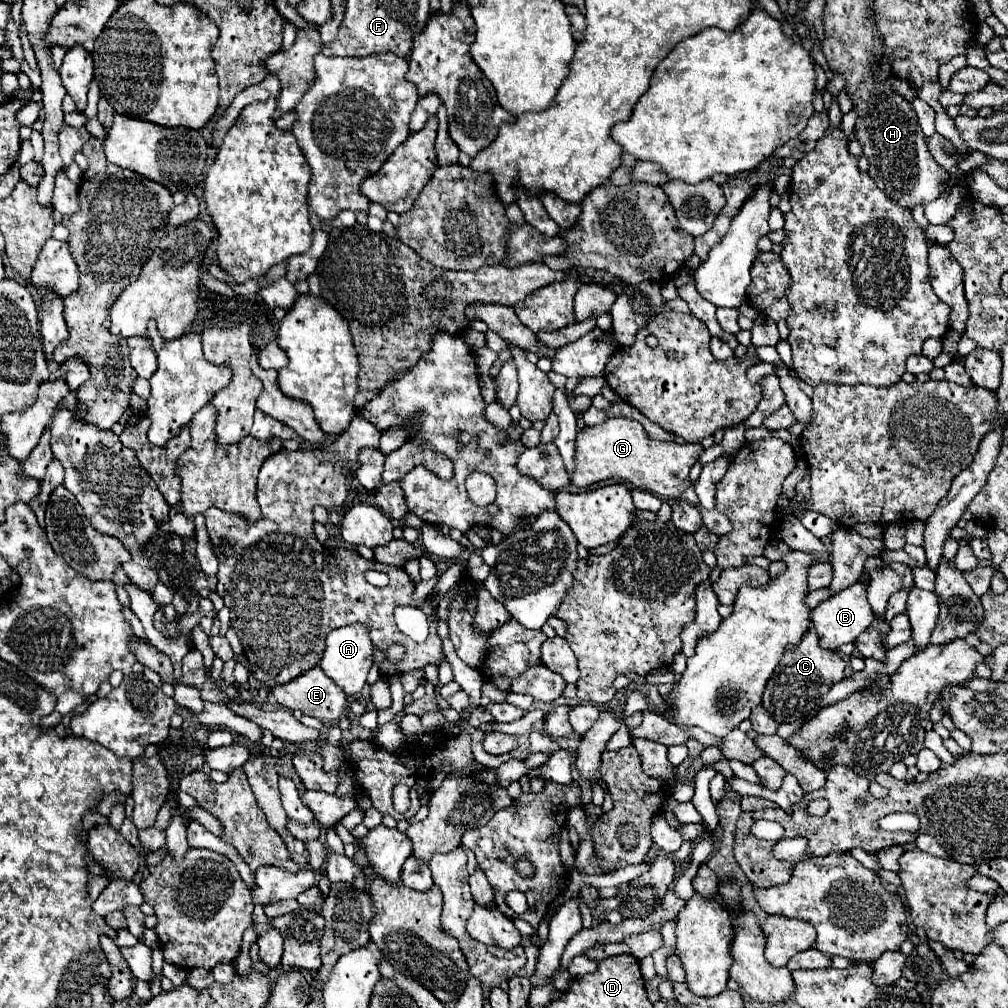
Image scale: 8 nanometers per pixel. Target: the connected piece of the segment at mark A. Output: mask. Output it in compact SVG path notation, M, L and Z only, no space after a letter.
M351 624L333 630L327 636L327 648L319 662L319 666L331 676L349 696L355 696L361 692L361 688L367 682L367 674L373 664L373 642L369 638L369 630L363 624Z

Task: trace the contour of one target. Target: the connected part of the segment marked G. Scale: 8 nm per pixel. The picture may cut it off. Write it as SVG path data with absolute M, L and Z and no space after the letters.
M611 418L599 426L589 426L583 432L579 432L575 444L577 470L571 482L577 488L587 488L601 480L619 478L633 484L635 488L653 492L657 496L687 500L693 506L697 504L697 496L689 480L689 470L705 452L705 448L699 442L677 444L653 440L639 422L627 418Z

